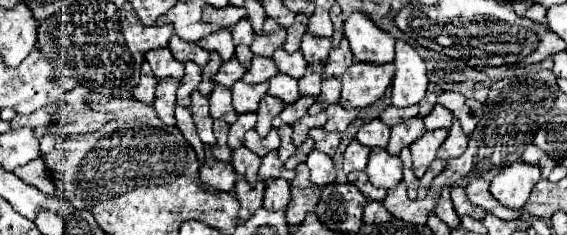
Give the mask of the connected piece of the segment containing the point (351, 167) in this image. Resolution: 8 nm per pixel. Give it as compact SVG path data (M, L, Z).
M351 139L351 143L347 145L347 149L345 149L345 153L343 153L343 171L345 171L345 173L351 173L351 171L355 171L355 169L363 171L365 165L367 165L369 151L371 151L371 147L365 147L365 145L361 145L359 141Z

